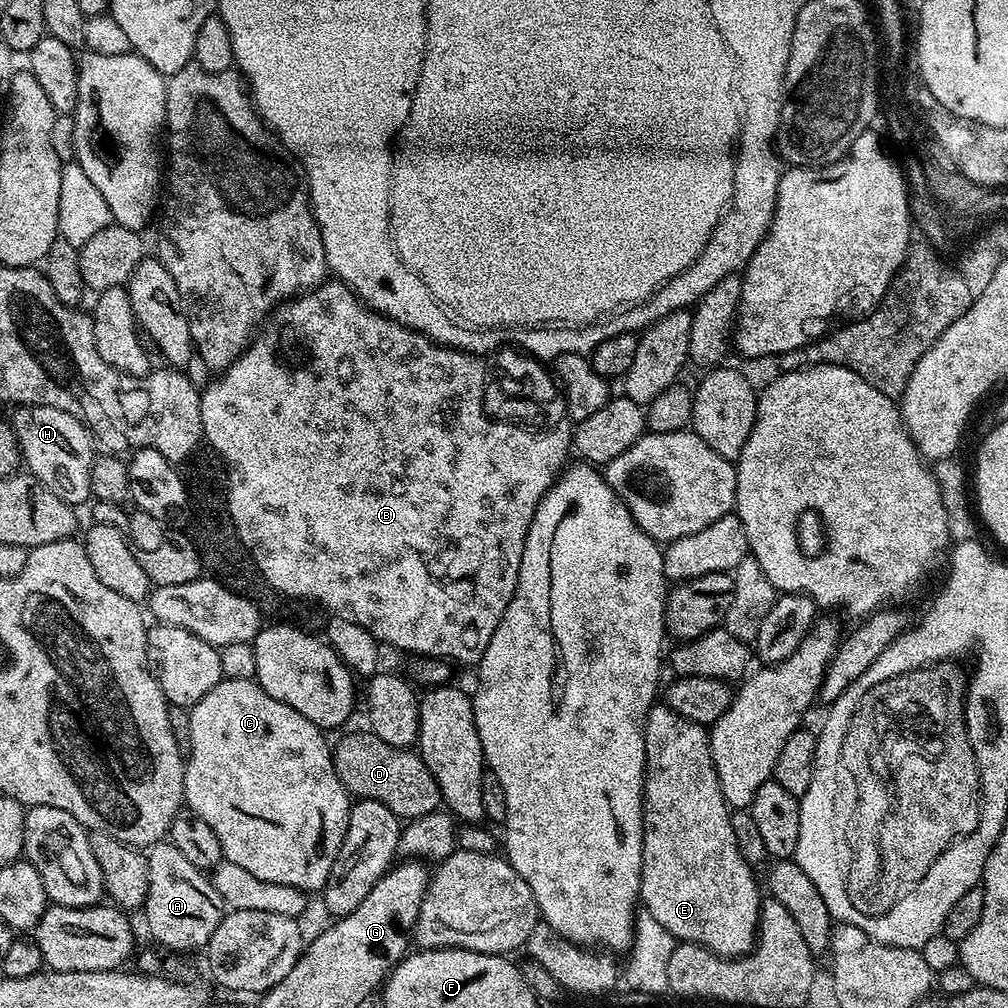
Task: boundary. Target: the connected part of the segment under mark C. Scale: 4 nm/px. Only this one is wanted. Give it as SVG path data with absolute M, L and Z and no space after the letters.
M221 678L206 694L193 704L188 716L188 744L186 740L186 763L184 766L184 804L202 818L202 822L210 825L210 830L214 830L214 835L218 837L218 842L222 842L222 854L225 861L234 866L242 866L249 874L254 874L254 878L262 878L262 882L278 882L282 886L294 886L300 888L305 894L319 893L334 866L334 858L346 838L348 829L348 809L350 807L350 797L348 791L342 786L342 782L336 773L336 767L332 761L332 748L330 740L326 737L325 729L314 726L310 718L302 718L294 706L286 706L286 702L278 702L278 698L270 698L266 690L255 680L226 680Z

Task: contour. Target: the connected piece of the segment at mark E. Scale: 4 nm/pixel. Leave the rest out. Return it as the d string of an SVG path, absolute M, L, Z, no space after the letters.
M653 703L652 709L644 723L644 849L642 850L642 870L640 871L640 898L639 903L643 911L654 916L677 941L686 944L697 944L709 948L715 956L735 958L746 956L756 946L756 937L760 926L760 906L762 895L756 885L756 876L753 865L742 858L742 850L738 846L738 838L734 838L733 827L730 826L731 811L724 801L722 786L718 782L718 774L712 757L710 732L705 725L696 724L690 718L682 718L674 710L670 710L667 703Z

